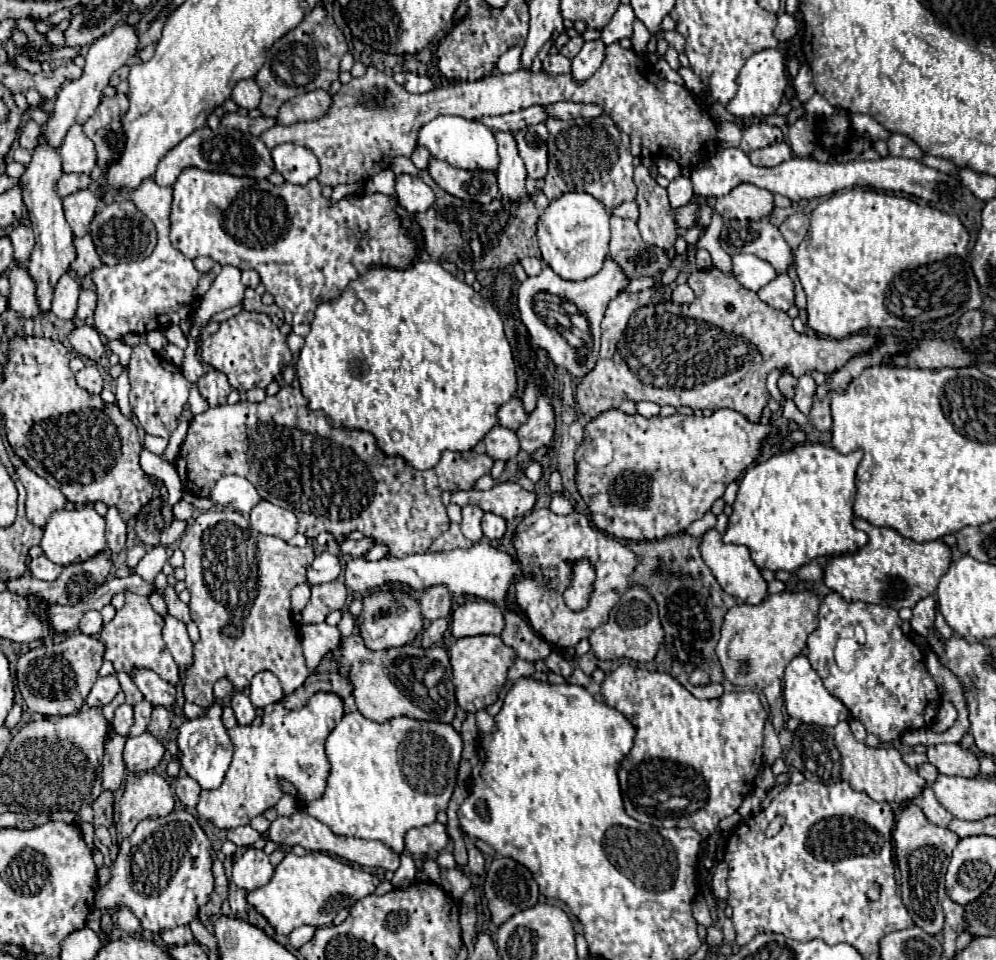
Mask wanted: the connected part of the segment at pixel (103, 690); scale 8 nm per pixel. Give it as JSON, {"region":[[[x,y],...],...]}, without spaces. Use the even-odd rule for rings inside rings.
{"region":[[[112,673],[112,675],[108,675],[108,677],[100,677],[100,679],[94,683],[94,687],[92,687],[86,703],[88,703],[90,707],[104,707],[104,705],[108,705],[108,703],[116,697],[118,691],[120,691],[120,683],[118,683],[116,673]]]}

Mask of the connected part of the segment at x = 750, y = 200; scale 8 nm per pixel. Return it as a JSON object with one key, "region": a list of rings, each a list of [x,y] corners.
{"region":[[[742,183],[734,187],[722,199],[716,199],[714,209],[724,219],[748,219],[758,221],[772,213],[774,209],[774,195],[766,189],[760,189],[752,183]]]}

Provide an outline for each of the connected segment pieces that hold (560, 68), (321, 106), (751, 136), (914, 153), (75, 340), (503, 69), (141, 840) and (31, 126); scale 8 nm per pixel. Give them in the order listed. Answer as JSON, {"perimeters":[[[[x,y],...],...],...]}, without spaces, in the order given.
{"perimeters":[[[[556,53],[556,55],[548,55],[544,61],[542,61],[542,69],[546,73],[552,73],[552,75],[558,75],[558,73],[570,73],[570,59]]],[[[310,91],[306,95],[286,101],[276,121],[282,125],[292,125],[296,121],[314,121],[326,115],[330,103],[332,103],[332,95],[328,91]]],[[[758,123],[758,125],[752,125],[752,127],[746,129],[746,133],[742,135],[742,141],[740,141],[740,149],[750,153],[750,151],[762,149],[766,145],[776,145],[782,139],[784,139],[784,135],[782,135],[782,131],[778,127]]],[[[890,133],[890,137],[888,137],[888,151],[890,151],[890,155],[894,155],[894,157],[906,157],[906,159],[922,159],[922,151],[920,151],[920,147],[910,139],[910,137],[906,137],[906,135],[900,135],[900,133]]],[[[76,325],[74,331],[68,335],[70,345],[74,347],[76,353],[88,357],[88,359],[98,359],[104,353],[104,345],[100,341],[100,335],[94,327],[88,325]]],[[[512,47],[508,49],[500,59],[498,59],[498,71],[500,73],[512,73],[512,71],[518,71],[518,59],[520,59],[520,47]]],[[[172,811],[164,819],[144,819],[138,823],[134,833],[120,843],[118,857],[112,865],[112,879],[96,891],[96,907],[112,909],[126,905],[138,917],[144,929],[158,933],[162,929],[174,929],[178,925],[188,925],[196,919],[198,909],[208,901],[208,895],[214,889],[212,877],[212,857],[210,857],[210,839],[198,825],[196,817],[188,811]]],[[[28,119],[26,125],[24,125],[22,131],[20,131],[20,145],[26,147],[28,151],[32,151],[34,145],[38,143],[38,135],[40,135],[40,125],[38,125],[36,121]]]]}

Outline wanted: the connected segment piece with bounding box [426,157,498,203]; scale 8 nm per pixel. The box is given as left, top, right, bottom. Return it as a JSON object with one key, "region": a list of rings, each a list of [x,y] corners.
{"region":[[[430,157],[428,169],[430,177],[446,193],[474,203],[490,203],[498,197],[496,173],[490,171],[464,171],[448,165],[446,161]]]}

